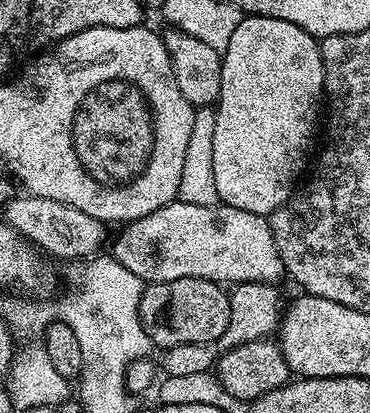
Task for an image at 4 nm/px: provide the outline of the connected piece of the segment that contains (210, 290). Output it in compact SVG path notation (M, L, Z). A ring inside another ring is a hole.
M179 277L179 281L150 283L139 301L141 324L157 349L188 343L214 343L223 337L234 310L230 292L222 284L199 277Z

